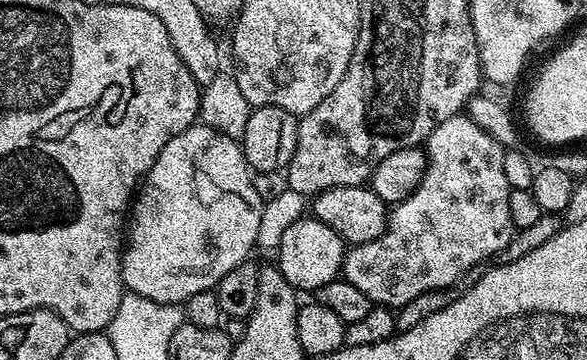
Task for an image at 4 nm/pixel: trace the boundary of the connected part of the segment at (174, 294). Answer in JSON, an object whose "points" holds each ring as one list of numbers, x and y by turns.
{"points":[[203,123,191,125,186,131,174,135,174,139,170,139,170,143,166,143,166,147,162,147,158,159,154,159,150,171,144,177,130,205,130,224,126,229,126,244,122,249,122,264,120,266,125,290,145,296,146,299,153,300,154,303,177,306,188,301,190,295,198,295,198,291,215,290,216,284,227,273,234,271,234,267,245,264,251,258,248,256,251,255,252,249,255,250,257,248,258,229,259,224,262,222,266,197,260,194,260,189,256,186,255,179,257,180,254,176,254,171,248,165,241,142,237,138,222,135]]}

